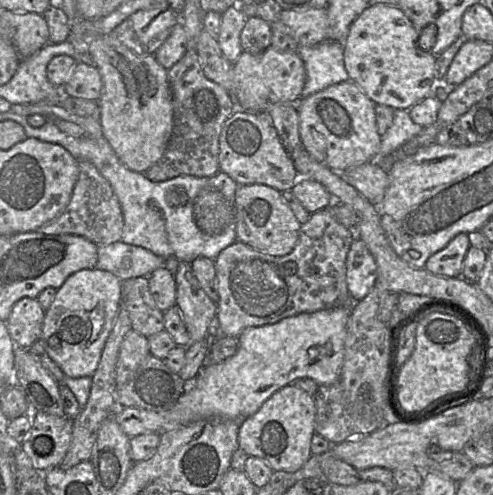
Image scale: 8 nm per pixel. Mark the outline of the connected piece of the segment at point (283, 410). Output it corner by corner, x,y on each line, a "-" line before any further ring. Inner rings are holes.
288,384
273,393
251,416
240,422
238,445
248,456
264,460
273,471
295,472
311,457
316,407
313,395

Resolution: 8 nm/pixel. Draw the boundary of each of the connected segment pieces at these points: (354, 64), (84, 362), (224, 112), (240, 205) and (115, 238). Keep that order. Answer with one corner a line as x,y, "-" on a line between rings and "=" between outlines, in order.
369,5
351,24
344,45
344,65
354,82
375,104
409,110
431,95
437,57
417,46
419,32
398,6
=
81,269
70,275
57,289
52,304
45,312
39,340
66,376
92,376
99,364
120,305
121,280
105,270
=
196,50
187,51
167,74
173,101
172,134
161,159
144,174
153,182
182,175
214,176
220,171
220,133
225,121
236,111
236,102
227,90
205,76
=
262,184
239,185
235,193
237,209
236,234
237,241
272,256
285,256
294,249
301,227
290,207
283,201
281,192
=
78,161
79,175
71,199
54,219
44,223
37,231
52,234
70,234
86,238
97,246
121,241
124,218
120,203
110,183
90,162

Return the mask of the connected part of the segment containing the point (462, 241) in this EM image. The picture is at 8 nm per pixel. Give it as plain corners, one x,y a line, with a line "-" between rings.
458,234
446,247
428,258
425,269
437,276
462,277
463,261
469,247
468,234

